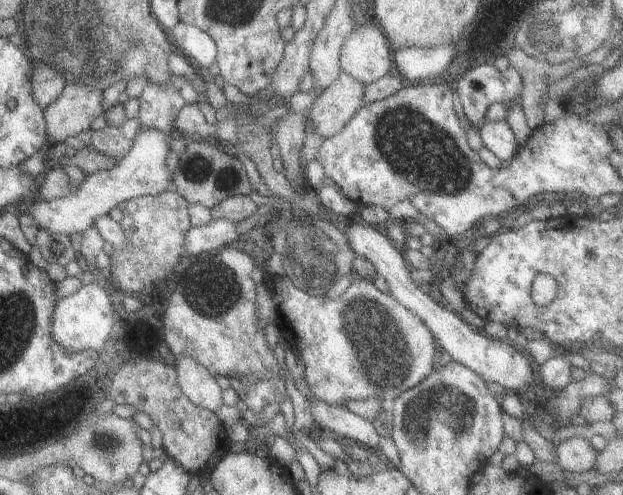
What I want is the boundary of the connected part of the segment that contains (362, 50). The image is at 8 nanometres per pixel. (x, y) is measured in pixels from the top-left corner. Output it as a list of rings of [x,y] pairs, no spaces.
[[[372,19],[354,25],[346,37],[339,57],[341,71],[356,81],[369,83],[388,75],[393,63],[391,43]]]

